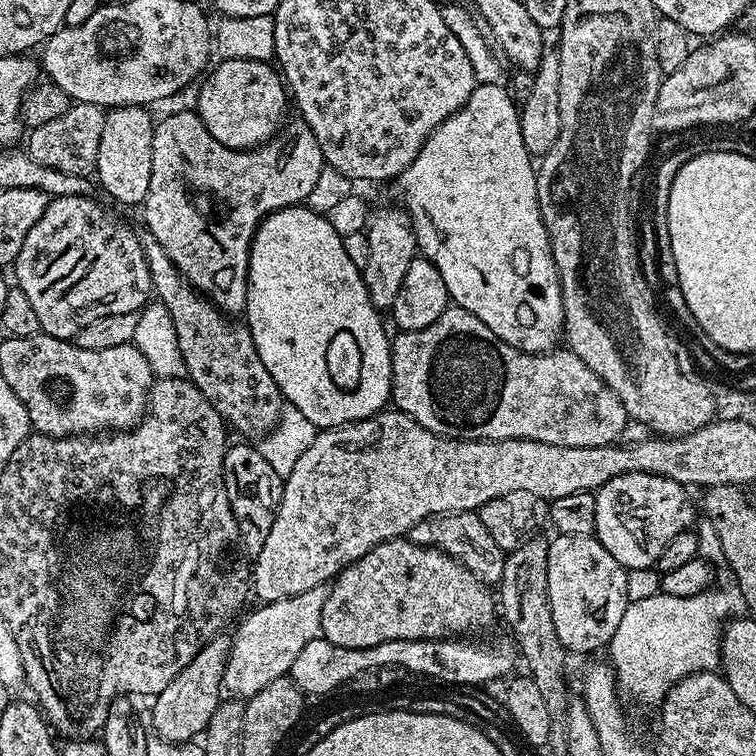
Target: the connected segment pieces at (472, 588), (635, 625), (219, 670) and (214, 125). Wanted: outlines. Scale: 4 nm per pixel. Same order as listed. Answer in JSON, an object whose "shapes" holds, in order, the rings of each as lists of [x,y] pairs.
{"shapes":[[[[401,538],[399,540],[387,540],[386,542],[382,542],[378,546],[374,546],[374,550],[370,550],[365,556],[362,558],[358,558],[358,562],[354,562],[350,566],[346,566],[340,571],[339,576],[335,577],[331,581],[330,587],[328,588],[328,597],[326,598],[326,602],[322,606],[322,626],[320,627],[323,639],[329,640],[330,642],[334,642],[334,646],[346,646],[347,648],[369,648],[370,646],[378,646],[382,642],[394,642],[395,640],[447,640],[449,638],[464,638],[469,634],[476,634],[472,632],[480,632],[483,628],[488,628],[492,623],[498,620],[498,600],[494,595],[493,589],[489,587],[489,585],[485,584],[484,581],[479,580],[477,576],[474,574],[470,574],[470,570],[466,570],[466,566],[462,566],[453,556],[448,556],[444,552],[441,552],[438,548],[427,548],[426,546],[422,546],[421,544],[415,544],[414,542],[410,542],[407,538]]],[[[728,582],[725,588],[716,587],[694,594],[694,598],[674,598],[660,592],[629,603],[606,649],[607,655],[612,655],[610,663],[616,673],[617,689],[625,697],[656,706],[683,676],[715,672],[720,668],[720,637],[724,625],[739,617],[745,607],[744,595],[735,583]]],[[[227,635],[215,636],[206,646],[202,646],[202,650],[198,650],[198,654],[194,654],[190,666],[186,666],[186,670],[182,670],[182,674],[178,674],[178,678],[174,678],[170,686],[166,686],[166,690],[154,697],[150,704],[153,710],[150,728],[155,735],[170,743],[182,744],[195,741],[205,732],[222,699],[224,667],[228,661],[229,647]]],[[[220,60],[217,65],[216,69],[213,67],[203,77],[204,85],[201,86],[194,105],[196,115],[202,118],[206,130],[210,130],[210,134],[227,148],[247,150],[268,143],[279,133],[276,131],[280,127],[280,131],[285,127],[284,115],[288,108],[290,112],[290,96],[281,73],[267,60]]]]}

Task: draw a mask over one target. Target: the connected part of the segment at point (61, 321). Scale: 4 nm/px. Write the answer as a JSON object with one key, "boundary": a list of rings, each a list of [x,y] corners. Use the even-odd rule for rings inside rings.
{"boundary":[[[58,196],[49,199],[42,218],[38,218],[38,222],[34,222],[30,234],[26,234],[26,242],[22,242],[22,250],[16,259],[14,271],[16,271],[15,283],[26,294],[26,298],[30,298],[30,303],[34,305],[34,311],[38,314],[40,332],[45,336],[53,336],[59,340],[72,340],[78,334],[78,330],[82,330],[89,322],[95,322],[97,318],[106,318],[106,314],[140,312],[153,295],[150,270],[146,266],[146,254],[140,245],[138,232],[135,232],[126,221],[119,220],[110,209],[103,208],[92,196]]]}

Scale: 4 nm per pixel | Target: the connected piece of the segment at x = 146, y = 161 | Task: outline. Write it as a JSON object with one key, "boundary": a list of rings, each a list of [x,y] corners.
{"boundary":[[[135,104],[113,108],[104,117],[102,142],[98,142],[98,162],[94,173],[104,192],[120,204],[143,205],[150,190],[150,162],[154,142],[154,119],[147,107]]]}

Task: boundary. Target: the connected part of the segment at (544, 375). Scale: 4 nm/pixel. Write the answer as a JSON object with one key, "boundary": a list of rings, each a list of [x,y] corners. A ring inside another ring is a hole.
{"boundary":[[[449,306],[442,314],[442,318],[438,318],[438,322],[430,322],[426,330],[395,333],[392,340],[390,400],[395,411],[404,412],[410,418],[414,418],[418,426],[426,426],[426,430],[439,436],[448,436],[452,440],[533,440],[534,442],[546,442],[550,446],[606,446],[617,443],[623,437],[624,428],[630,419],[626,406],[622,406],[618,394],[614,394],[614,390],[610,390],[610,386],[606,386],[606,382],[602,382],[598,374],[594,374],[594,370],[590,370],[590,366],[586,366],[586,362],[578,358],[578,354],[569,352],[564,346],[557,347],[550,352],[523,352],[502,342],[502,338],[498,338],[498,334],[494,334],[494,330],[486,326],[486,322],[478,322],[474,314],[455,306]]]}

